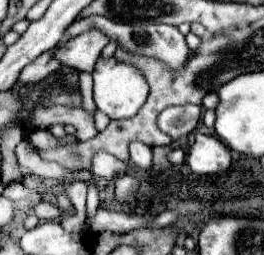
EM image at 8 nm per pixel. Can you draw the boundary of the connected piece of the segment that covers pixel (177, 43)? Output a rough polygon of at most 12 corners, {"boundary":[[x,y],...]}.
{"boundary":[[75,20],[65,40],[99,30],[119,48],[183,68],[193,50],[177,26]]}

